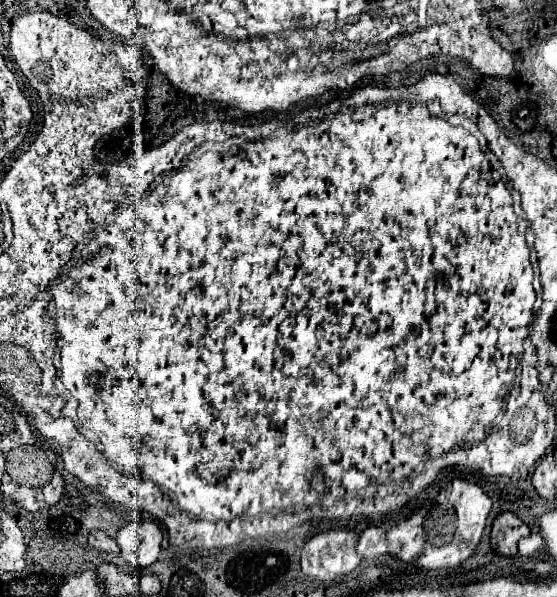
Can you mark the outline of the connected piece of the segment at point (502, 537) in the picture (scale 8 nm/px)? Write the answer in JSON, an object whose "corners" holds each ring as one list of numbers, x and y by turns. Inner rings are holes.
{"corners":[[503,512,495,518,491,528,491,546,497,556,517,556,517,544,529,536,531,530,515,514]]}

